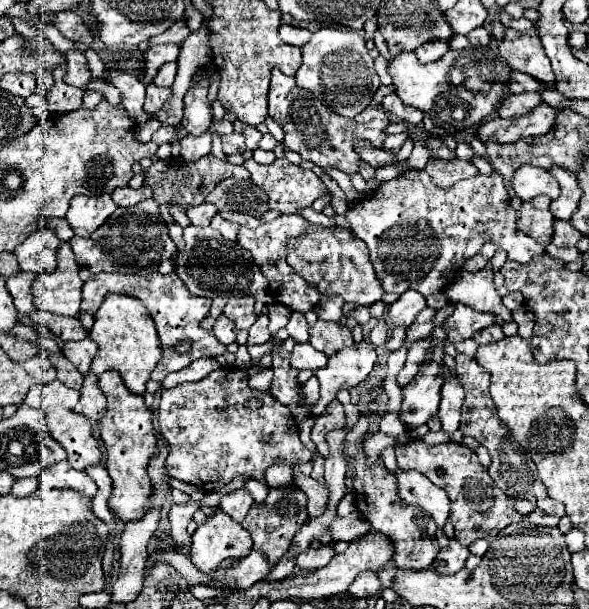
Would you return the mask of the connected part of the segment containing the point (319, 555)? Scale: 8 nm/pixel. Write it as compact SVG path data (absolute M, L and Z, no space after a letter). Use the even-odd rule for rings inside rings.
M331 546L321 548L309 548L307 552L297 556L297 568L303 572L313 572L317 568L323 568L329 564L329 560L335 556L335 550Z

